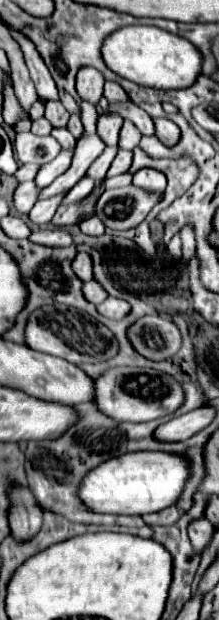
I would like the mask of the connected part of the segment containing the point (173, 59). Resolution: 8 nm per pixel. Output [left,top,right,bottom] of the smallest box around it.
[101,27,201,89]

